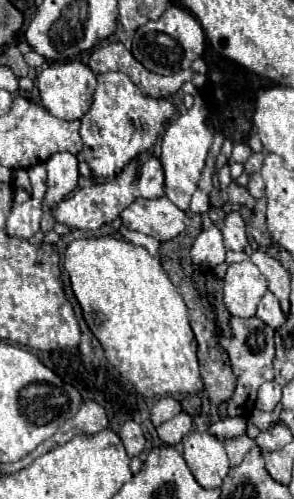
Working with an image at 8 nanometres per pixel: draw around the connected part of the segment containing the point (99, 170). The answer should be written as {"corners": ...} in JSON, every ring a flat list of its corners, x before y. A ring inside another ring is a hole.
{"corners":[[106,72,98,76,98,88,90,112,82,118,80,136,84,140,84,156,94,176,114,180,116,174,138,154,150,150,164,132,164,124,176,114,170,100,144,98,132,80,122,72]]}

